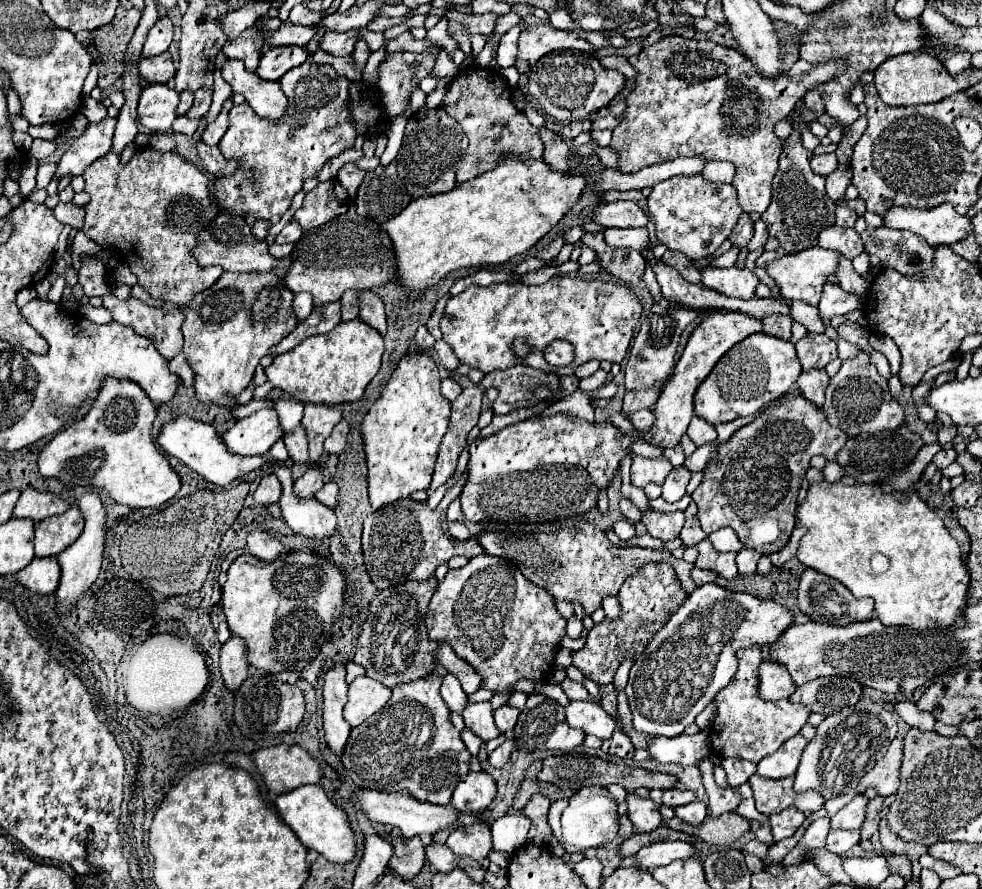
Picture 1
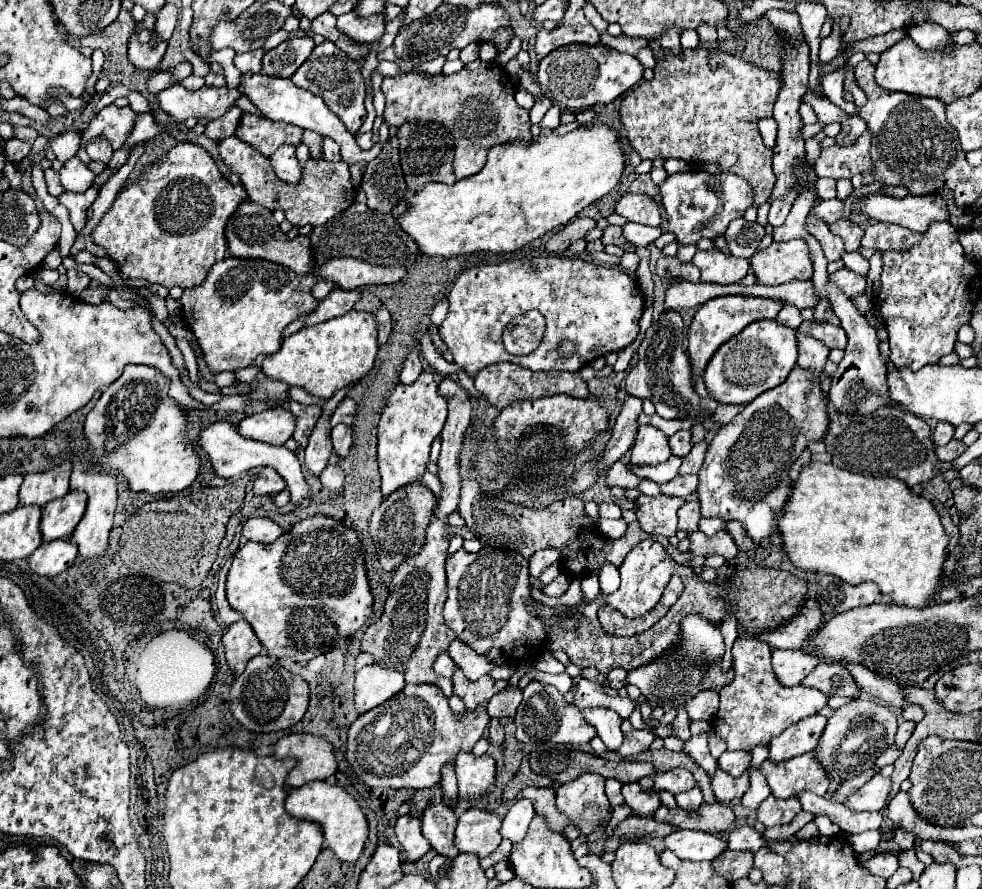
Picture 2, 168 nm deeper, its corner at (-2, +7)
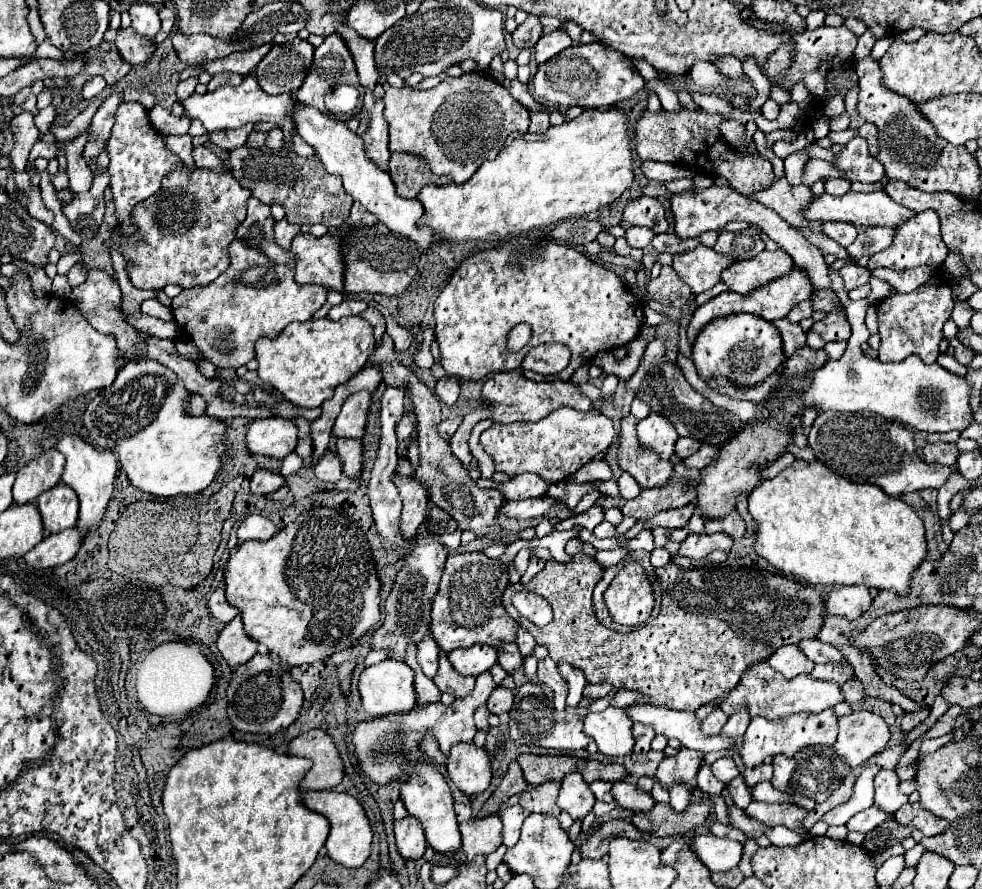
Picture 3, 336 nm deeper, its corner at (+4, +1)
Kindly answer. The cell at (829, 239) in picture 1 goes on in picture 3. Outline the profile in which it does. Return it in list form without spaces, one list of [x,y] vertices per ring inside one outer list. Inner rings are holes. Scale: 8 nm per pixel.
[[[824,223],[824,225],[822,225],[822,231],[824,231],[830,239],[834,239],[836,243],[840,243],[842,247],[852,245],[854,239],[856,239],[856,235],[858,235],[856,227],[854,227],[854,225],[848,225],[848,223]]]

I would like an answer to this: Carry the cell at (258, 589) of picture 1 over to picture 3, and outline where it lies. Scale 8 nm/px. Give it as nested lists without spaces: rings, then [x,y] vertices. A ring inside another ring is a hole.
[[[328,507],[302,513],[266,543],[244,541],[228,559],[224,581],[226,601],[240,611],[248,637],[266,645],[270,653],[278,655],[288,665],[324,661],[334,651],[352,647],[380,621],[380,583],[370,543],[354,521]]]

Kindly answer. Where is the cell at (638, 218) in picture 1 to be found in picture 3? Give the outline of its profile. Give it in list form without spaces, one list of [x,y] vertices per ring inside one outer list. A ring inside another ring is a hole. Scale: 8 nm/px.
[[[638,197],[638,199],[630,201],[624,209],[622,219],[628,221],[630,225],[648,227],[654,233],[666,233],[668,231],[664,207],[660,205],[658,199],[652,199],[652,197]]]

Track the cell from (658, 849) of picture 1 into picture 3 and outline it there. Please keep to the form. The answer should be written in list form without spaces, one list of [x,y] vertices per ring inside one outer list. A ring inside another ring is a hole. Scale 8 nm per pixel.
[[[704,833],[692,837],[690,849],[710,871],[728,871],[736,867],[742,857],[742,845],[738,841],[720,839]]]

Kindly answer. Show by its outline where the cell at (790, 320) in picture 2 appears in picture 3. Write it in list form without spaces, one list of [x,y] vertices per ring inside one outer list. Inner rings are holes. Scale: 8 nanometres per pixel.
[[[802,301],[802,303],[794,305],[794,307],[790,309],[790,313],[786,315],[786,319],[788,319],[790,323],[800,323],[800,321],[802,321],[802,319],[806,319],[806,317],[812,317],[810,301]]]

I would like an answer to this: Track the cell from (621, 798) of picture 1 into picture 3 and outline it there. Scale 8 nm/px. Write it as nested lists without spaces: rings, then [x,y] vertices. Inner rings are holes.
[[[594,781],[594,783],[590,783],[590,789],[592,789],[592,793],[594,793],[594,797],[598,801],[604,801],[604,803],[612,803],[614,801],[614,797],[610,793],[612,783],[608,783],[608,781]]]

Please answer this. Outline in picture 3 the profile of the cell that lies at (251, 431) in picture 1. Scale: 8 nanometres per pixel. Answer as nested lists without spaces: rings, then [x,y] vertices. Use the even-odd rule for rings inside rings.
[[[254,419],[246,431],[246,445],[254,455],[270,455],[282,459],[286,453],[294,451],[296,441],[298,429],[292,419]]]

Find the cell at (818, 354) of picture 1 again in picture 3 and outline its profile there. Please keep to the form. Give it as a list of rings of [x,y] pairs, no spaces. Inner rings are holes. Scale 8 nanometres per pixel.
[[[828,313],[826,319],[816,321],[810,331],[818,333],[824,341],[846,341],[850,337],[850,323],[842,319],[842,315]]]

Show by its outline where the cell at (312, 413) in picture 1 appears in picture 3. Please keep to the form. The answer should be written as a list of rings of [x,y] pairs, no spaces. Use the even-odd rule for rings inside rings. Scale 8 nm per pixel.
[[[370,391],[354,393],[342,405],[342,411],[334,423],[334,437],[354,437],[360,439],[364,435],[366,415],[370,407]]]

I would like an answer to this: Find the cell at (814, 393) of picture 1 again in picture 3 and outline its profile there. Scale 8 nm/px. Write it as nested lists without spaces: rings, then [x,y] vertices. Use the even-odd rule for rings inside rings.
[[[778,319],[778,321],[774,321],[774,325],[778,327],[778,331],[782,335],[786,357],[794,355],[798,349],[802,349],[806,345],[806,331],[800,325],[790,323],[788,319]]]

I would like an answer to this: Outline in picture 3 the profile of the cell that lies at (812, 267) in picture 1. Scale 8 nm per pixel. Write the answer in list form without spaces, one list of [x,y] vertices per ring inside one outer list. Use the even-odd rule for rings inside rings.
[[[778,249],[778,251],[762,251],[758,257],[748,261],[736,261],[722,277],[722,283],[740,295],[746,295],[758,287],[764,287],[780,277],[790,275],[794,269],[792,257]]]

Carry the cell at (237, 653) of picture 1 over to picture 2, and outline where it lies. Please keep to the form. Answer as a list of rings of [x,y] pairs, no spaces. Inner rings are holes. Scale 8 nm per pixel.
[[[240,619],[232,623],[222,635],[222,645],[226,653],[226,661],[234,673],[242,673],[252,657],[262,651],[262,643],[254,635],[248,621]]]

